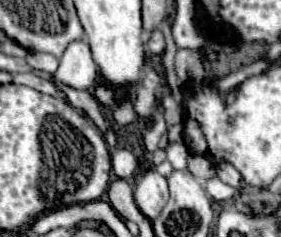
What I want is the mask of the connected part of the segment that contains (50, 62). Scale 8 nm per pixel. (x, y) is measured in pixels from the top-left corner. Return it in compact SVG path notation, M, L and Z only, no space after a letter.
M31 52L29 54L29 66L35 70L43 70L47 74L51 74L51 70L57 70L59 60L51 54L43 54L43 52Z

